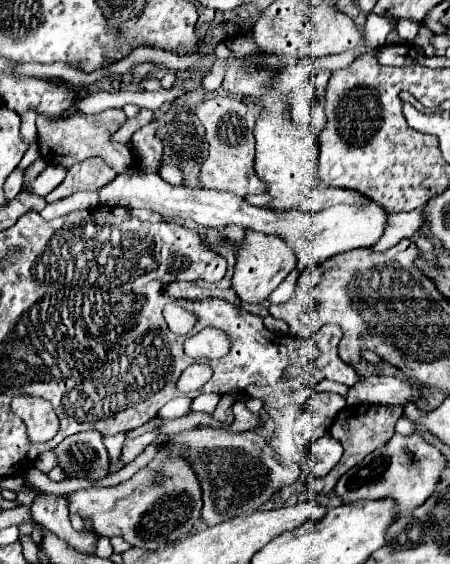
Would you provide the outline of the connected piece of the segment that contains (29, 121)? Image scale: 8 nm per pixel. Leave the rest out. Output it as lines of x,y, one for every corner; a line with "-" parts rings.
34,109
22,113
22,137
26,137
30,143
36,139
36,117
38,113

